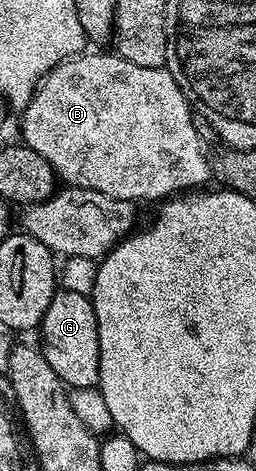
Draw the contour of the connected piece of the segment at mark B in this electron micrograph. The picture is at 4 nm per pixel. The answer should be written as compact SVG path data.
M115 53L88 54L64 60L41 79L28 108L22 112L22 143L49 162L57 180L69 187L106 193L111 199L131 203L140 199L163 201L189 189L203 188L207 184L204 182L210 179L210 159L204 156L204 147L196 132L197 120L188 99L182 89L178 89L178 81L174 81L167 66L134 65L134 61L126 61Z

